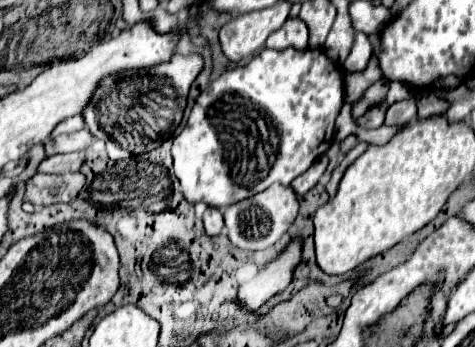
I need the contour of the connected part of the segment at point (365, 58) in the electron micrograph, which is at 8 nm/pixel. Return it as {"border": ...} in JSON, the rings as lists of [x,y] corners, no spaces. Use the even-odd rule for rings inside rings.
{"border":[[[357,32],[355,38],[353,38],[353,46],[351,46],[351,52],[347,56],[347,60],[343,62],[345,70],[347,72],[355,72],[355,70],[363,70],[367,66],[371,58],[371,44],[369,44],[369,38],[367,34],[363,32]]]}

